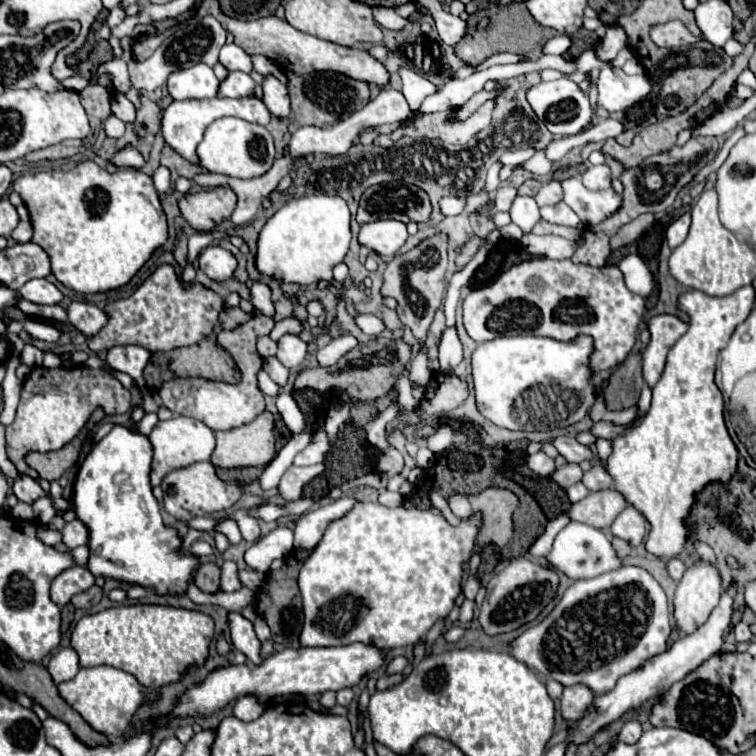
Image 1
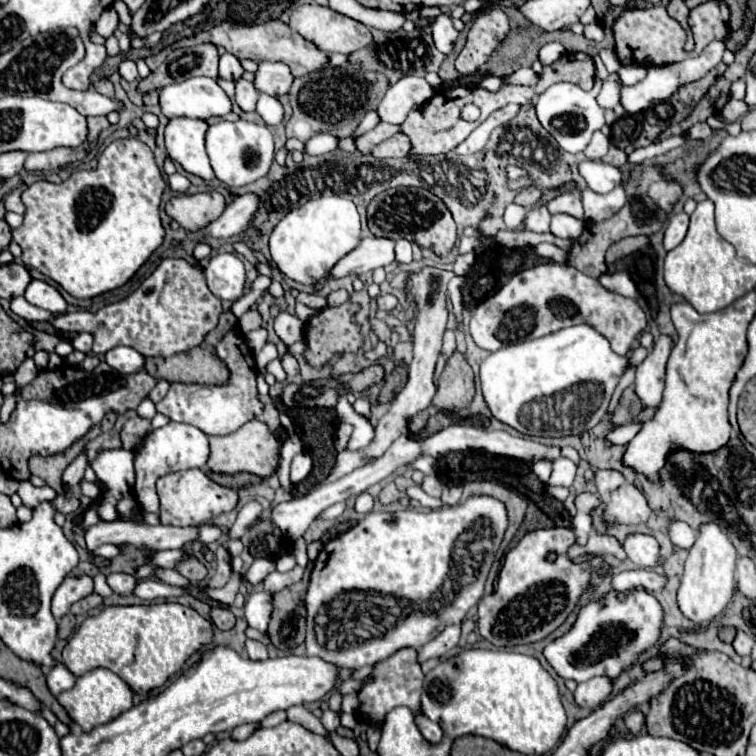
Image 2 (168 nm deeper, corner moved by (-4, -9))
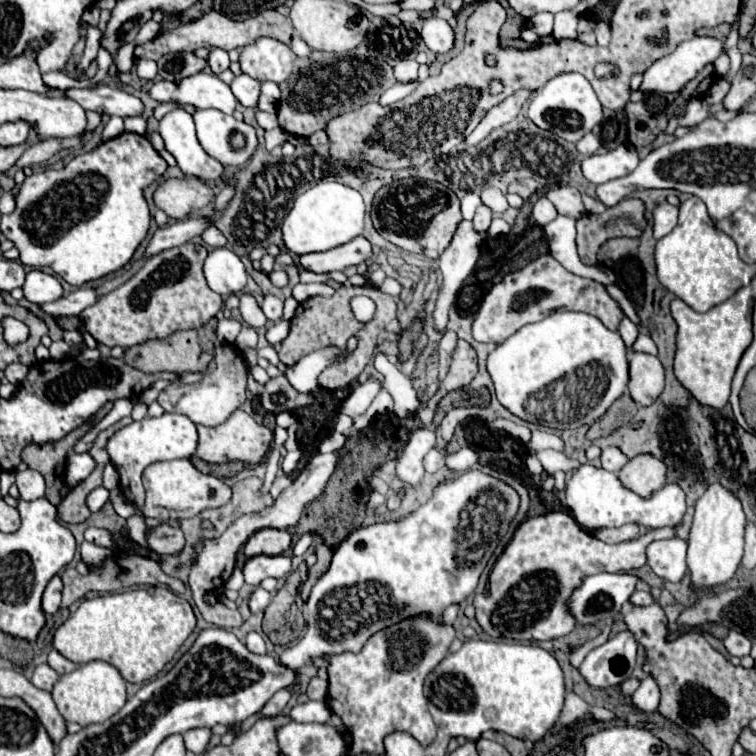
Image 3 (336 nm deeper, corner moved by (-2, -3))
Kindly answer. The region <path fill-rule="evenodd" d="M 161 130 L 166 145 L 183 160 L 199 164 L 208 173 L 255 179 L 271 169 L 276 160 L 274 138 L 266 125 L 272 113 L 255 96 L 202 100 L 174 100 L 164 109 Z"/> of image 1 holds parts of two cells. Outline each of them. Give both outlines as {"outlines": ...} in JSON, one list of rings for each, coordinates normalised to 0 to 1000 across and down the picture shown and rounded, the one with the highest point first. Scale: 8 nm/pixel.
{"outlines":[[[[286,127],[280,128],[280,131],[267,132],[230,132],[217,146],[213,157],[213,172],[220,192],[226,194],[238,208],[242,208],[242,212],[257,217],[262,217],[259,197],[269,184],[270,173],[286,157],[298,153],[317,155],[317,157],[329,160],[329,163],[352,167],[360,156],[360,149],[356,148],[351,135],[337,127],[321,130]]],[[[291,155],[270,173],[269,184],[259,197],[262,217],[275,229],[337,237],[353,229],[365,212],[365,193],[361,185],[356,171],[349,165],[329,163],[317,155]]]]}

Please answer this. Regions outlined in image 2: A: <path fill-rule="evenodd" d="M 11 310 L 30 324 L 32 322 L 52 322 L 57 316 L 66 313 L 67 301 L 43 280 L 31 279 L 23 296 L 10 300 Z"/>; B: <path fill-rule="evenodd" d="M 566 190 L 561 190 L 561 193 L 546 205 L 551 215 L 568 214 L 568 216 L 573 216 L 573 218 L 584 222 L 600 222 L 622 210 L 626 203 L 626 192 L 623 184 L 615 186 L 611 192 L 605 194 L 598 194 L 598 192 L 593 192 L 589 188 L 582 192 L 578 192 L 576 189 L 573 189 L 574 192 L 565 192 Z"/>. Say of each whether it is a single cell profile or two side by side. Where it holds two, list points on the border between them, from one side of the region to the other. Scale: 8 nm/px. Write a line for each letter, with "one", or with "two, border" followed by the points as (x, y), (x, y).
A: two, border (22, 296), (34, 305), (60, 314)
B: two, border (581, 192), (582, 206), (584, 220)

